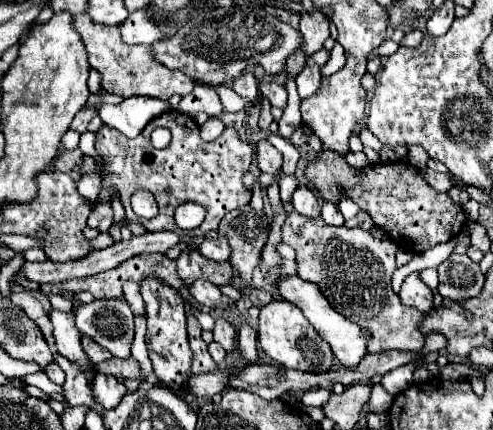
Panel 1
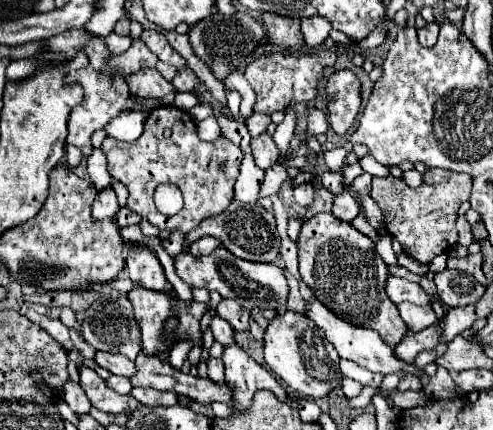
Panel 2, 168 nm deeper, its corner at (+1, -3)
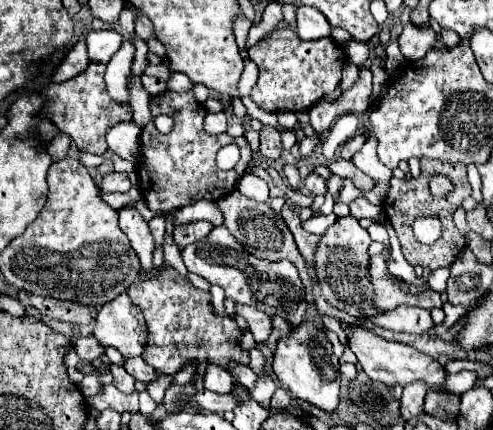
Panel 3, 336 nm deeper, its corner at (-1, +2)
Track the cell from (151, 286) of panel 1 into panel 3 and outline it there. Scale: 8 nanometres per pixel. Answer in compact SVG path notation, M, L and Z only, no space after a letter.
M124 206L118 210L118 224L122 232L128 236L132 248L138 252L142 270L148 270L152 266L152 252L154 252L154 238L150 234L148 222L136 212L134 206Z

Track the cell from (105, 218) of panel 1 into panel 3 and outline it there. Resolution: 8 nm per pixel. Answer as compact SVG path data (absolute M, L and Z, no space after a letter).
M110 172L108 176L104 176L100 190L102 192L128 192L130 190L130 180L126 172Z

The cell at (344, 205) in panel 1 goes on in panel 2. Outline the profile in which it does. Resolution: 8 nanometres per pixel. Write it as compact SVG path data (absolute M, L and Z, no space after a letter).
M326 171L320 177L322 187L326 187L332 195L342 195L344 193L344 175L338 171Z

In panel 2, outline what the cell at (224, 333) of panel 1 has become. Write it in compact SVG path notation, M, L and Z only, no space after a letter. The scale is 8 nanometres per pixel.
M232 343L224 347L222 359L226 363L226 383L234 389L234 409L246 409L252 401L254 391L258 389L270 389L280 401L297 409L297 399L292 398L291 401L282 385L272 377L272 373L258 365L240 345Z

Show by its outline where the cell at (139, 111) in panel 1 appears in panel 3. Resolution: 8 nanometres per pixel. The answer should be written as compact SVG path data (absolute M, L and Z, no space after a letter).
M118 122L108 130L106 140L112 152L116 152L120 158L128 162L138 164L138 152L142 146L138 144L138 136L140 136L140 128L134 122Z

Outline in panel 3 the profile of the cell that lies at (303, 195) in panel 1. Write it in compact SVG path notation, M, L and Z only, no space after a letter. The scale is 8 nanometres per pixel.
M308 174L304 178L304 186L308 188L308 192L312 192L314 196L326 196L328 194L328 186L326 186L326 180L318 174Z

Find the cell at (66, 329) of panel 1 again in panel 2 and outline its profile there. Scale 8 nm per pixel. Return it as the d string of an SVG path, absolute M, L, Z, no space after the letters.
M80 363L78 373L80 373L80 385L96 409L104 413L124 413L126 409L130 411L138 409L140 403L132 395L118 395L112 389L108 389L104 379L94 369Z

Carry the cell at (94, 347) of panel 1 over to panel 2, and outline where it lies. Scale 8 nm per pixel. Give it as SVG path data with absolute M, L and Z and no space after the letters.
M96 351L96 355L94 355L94 361L96 361L100 367L108 369L110 373L114 373L114 375L132 377L132 375L134 375L134 371L136 371L134 363L132 363L130 359L126 359L124 355L114 355L114 353Z

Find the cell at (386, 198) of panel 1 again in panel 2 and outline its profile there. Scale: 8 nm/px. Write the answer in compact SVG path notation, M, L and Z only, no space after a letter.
M432 168L424 173L424 181L418 189L412 189L404 183L404 179L374 177L370 197L380 205L384 213L386 231L402 245L404 253L414 257L420 263L430 263L436 255L450 249L456 239L456 215L462 201L470 197L472 179L466 173Z

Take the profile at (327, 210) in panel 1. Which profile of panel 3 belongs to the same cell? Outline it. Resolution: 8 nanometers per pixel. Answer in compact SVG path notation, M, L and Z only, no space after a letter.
M360 196L360 198L352 200L348 206L350 206L350 214L354 214L358 220L360 220L360 218L380 220L380 218L382 218L382 208L380 208L380 206L370 204L364 196Z

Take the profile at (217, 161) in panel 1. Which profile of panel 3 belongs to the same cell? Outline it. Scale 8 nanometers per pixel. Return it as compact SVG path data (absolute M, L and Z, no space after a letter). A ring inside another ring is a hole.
M166 90L162 96L150 100L152 116L166 114L174 120L174 126L168 134L160 134L154 126L154 122L148 122L148 126L142 130L142 154L138 164L138 176L140 176L140 192L144 200L148 202L148 208L160 216L170 212L172 208L182 208L188 204L194 204L202 198L206 200L220 200L222 196L230 194L236 186L236 182L242 178L246 164L252 158L250 146L246 138L232 138L228 134L212 136L204 130L204 116L206 108L194 98L194 92L172 92ZM226 144L238 144L240 148L240 160L238 164L222 172L216 166L216 152Z

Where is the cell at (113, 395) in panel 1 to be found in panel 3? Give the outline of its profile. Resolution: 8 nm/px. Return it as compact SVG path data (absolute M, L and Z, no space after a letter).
M112 364L110 372L112 372L112 376L114 376L114 382L112 382L112 384L114 384L120 392L124 392L124 394L132 394L132 392L134 392L134 378L130 378L130 374L128 374L122 366L114 366L114 364Z

